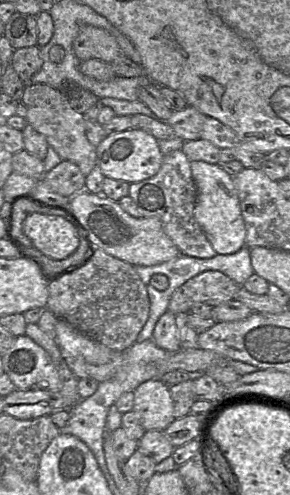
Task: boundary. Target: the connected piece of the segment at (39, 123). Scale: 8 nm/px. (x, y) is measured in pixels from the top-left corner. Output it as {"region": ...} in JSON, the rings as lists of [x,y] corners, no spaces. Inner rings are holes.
{"region":[[[26,84],[20,101],[27,108],[26,120],[37,132],[45,137],[62,160],[76,164],[84,176],[97,166],[96,147],[86,137],[83,114],[76,112],[67,97],[58,89],[46,84]]]}

